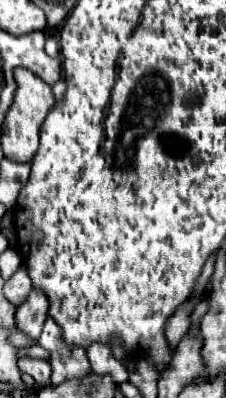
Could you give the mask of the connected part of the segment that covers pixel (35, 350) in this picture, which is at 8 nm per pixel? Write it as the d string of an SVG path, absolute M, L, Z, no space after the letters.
M31 345L31 347L23 347L17 351L17 359L21 357L29 357L29 359L45 359L45 355L49 355L41 345Z

